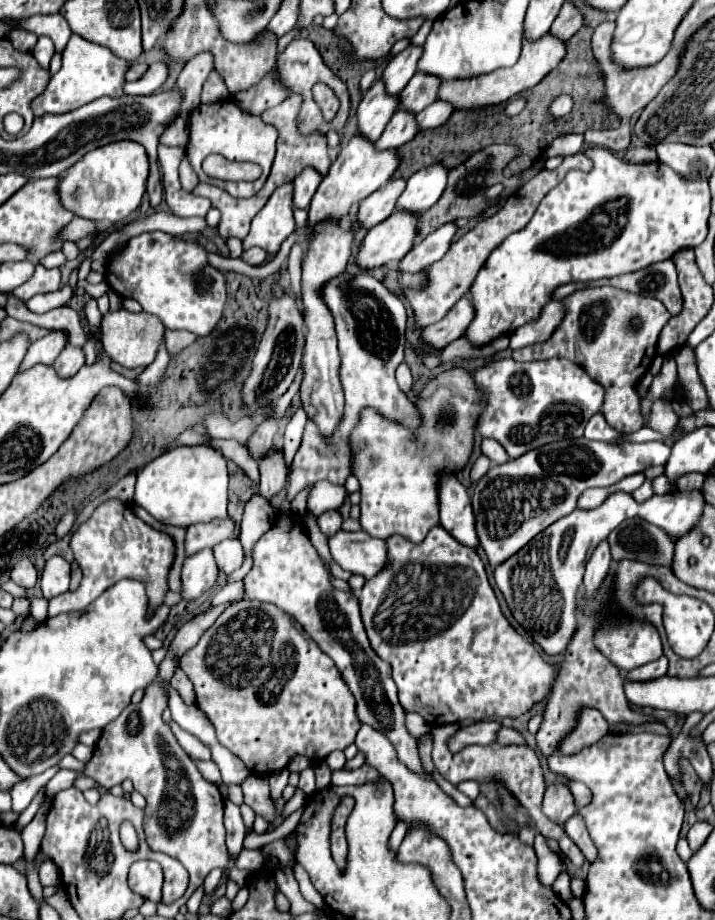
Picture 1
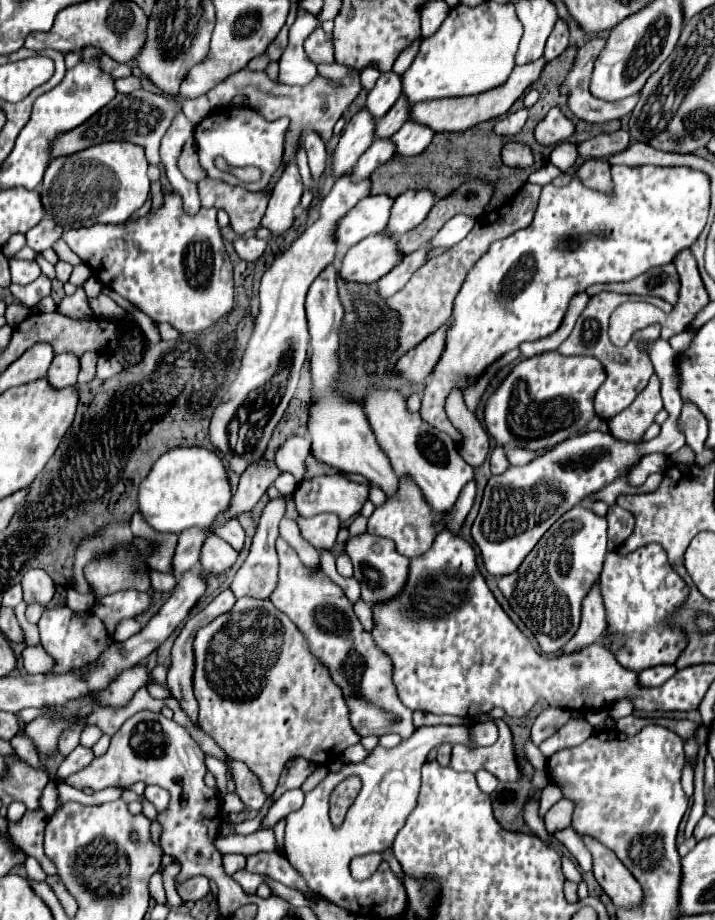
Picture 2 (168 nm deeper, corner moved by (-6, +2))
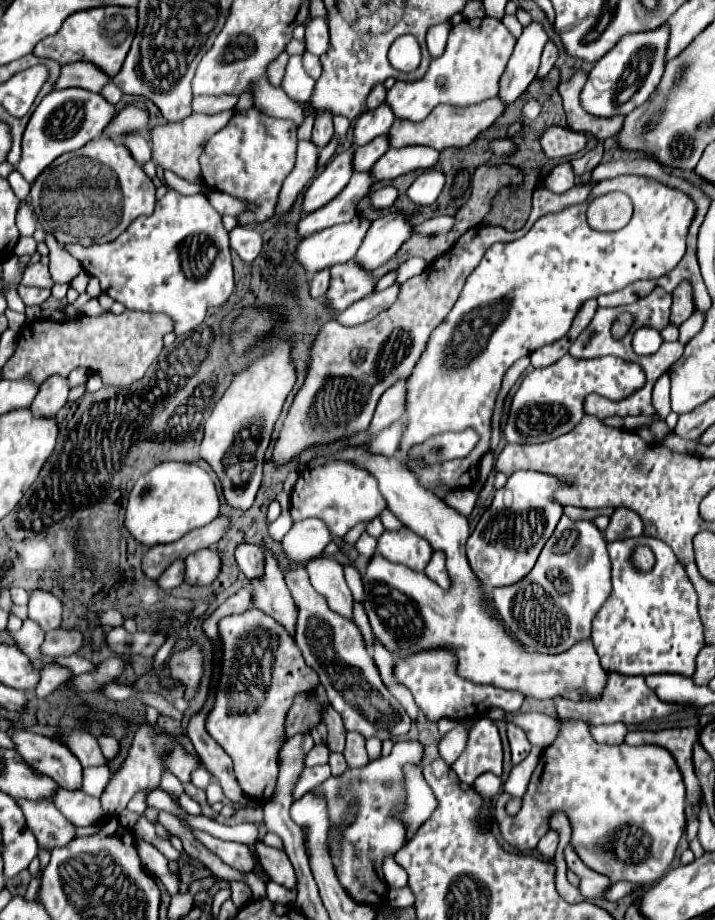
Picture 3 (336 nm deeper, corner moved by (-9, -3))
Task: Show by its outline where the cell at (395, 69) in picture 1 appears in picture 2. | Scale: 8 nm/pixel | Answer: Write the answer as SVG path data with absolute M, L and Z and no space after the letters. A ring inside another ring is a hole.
M386 71L380 75L374 89L368 93L366 107L376 119L380 119L396 103L400 95L402 95L402 75Z

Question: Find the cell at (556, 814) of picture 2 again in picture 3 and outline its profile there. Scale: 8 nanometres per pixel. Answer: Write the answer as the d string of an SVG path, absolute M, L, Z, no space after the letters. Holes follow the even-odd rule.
M549 830L547 836L543 836L543 838L539 840L537 852L539 852L545 860L553 860L553 854L555 854L555 850L557 850L557 842L559 842L559 836L557 836L553 830Z

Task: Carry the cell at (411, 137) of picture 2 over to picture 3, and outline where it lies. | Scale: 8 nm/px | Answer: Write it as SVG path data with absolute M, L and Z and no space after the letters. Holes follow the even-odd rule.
M423 146L397 148L397 150L391 148L385 152L385 156L381 156L373 164L371 176L375 178L375 182L395 180L397 176L413 170L433 168L437 162L439 162L439 152L435 152L435 148L423 148Z

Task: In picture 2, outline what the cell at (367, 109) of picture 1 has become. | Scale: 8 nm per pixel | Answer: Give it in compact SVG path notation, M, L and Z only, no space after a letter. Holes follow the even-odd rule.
M362 107L350 123L344 127L338 147L332 157L334 177L348 173L360 159L360 155L372 145L376 133L376 119L370 115L366 107Z

